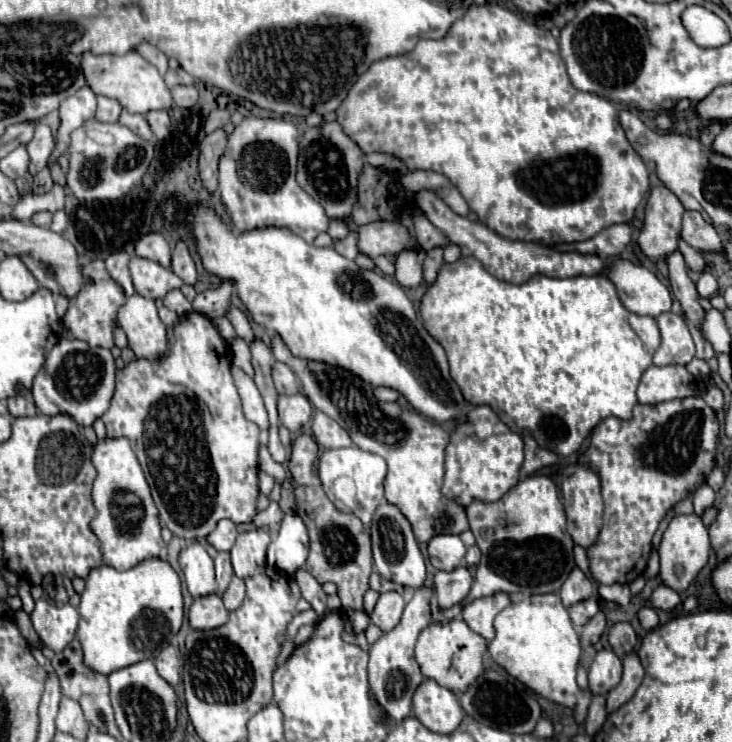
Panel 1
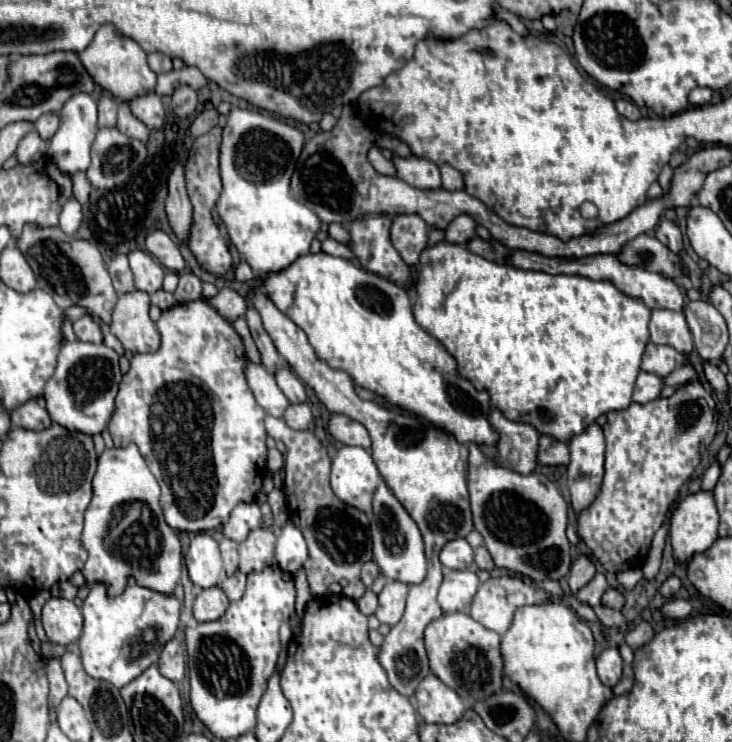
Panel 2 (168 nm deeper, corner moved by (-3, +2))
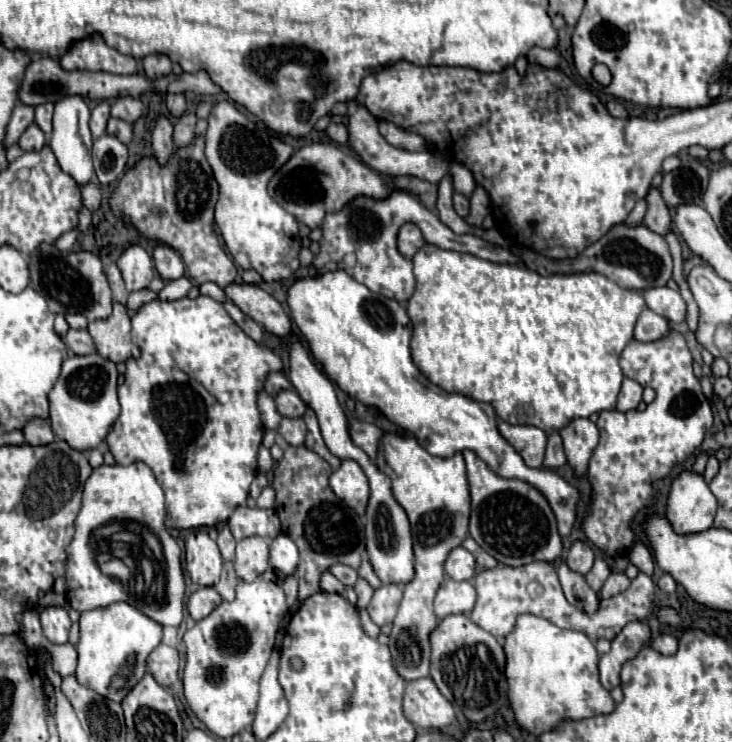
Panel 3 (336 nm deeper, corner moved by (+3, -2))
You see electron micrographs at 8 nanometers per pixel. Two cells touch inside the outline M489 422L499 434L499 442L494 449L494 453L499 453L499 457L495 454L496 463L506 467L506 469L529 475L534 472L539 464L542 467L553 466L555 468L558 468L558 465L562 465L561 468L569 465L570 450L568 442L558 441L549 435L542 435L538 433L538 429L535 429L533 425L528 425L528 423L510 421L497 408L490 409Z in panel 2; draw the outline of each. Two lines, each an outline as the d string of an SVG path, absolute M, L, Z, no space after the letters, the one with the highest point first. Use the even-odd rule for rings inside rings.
M497 408L490 409L489 422L499 434L499 442L494 449L494 453L499 453L499 457L495 454L496 463L523 475L529 475L534 472L539 465L538 447L540 433L538 433L538 429L535 429L533 425L528 425L528 423L510 421Z
M540 434L538 447L538 462L543 466L565 468L570 463L570 450L568 442L558 441L549 435Z

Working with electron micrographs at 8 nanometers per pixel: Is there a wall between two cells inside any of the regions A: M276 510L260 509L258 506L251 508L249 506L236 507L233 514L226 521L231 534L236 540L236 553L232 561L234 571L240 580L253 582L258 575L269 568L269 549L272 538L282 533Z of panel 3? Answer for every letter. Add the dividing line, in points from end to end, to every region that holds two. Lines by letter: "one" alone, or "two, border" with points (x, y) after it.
A: two, border (271, 538), (253, 534), (236, 542)

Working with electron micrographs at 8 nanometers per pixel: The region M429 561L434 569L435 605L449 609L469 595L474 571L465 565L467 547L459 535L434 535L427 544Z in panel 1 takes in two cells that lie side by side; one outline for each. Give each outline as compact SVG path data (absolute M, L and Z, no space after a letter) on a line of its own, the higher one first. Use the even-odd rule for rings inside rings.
M434 535L427 544L429 561L434 571L452 571L458 566L465 565L467 547L459 535Z
M467 565L458 566L452 571L434 571L433 589L435 590L435 605L449 609L469 595L473 585L474 571Z

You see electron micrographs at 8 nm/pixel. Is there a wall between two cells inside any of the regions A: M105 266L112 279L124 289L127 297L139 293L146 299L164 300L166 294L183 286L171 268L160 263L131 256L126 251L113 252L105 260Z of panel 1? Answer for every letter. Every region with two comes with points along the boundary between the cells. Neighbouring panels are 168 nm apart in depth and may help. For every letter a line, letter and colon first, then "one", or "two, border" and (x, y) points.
A: two, border (131, 256), (128, 269), (135, 291)

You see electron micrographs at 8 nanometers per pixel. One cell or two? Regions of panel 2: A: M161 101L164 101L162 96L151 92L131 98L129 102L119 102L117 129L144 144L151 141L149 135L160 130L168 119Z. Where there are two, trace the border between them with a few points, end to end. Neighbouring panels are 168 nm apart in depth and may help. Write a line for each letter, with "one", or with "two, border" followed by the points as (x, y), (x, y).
A: two, border (128, 102), (130, 110), (152, 131)

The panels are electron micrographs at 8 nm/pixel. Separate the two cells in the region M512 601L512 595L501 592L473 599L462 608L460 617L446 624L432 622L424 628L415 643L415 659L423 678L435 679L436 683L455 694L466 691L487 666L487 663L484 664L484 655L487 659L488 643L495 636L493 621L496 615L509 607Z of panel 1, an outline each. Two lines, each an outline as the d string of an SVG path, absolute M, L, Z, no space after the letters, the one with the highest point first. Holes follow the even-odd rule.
M501 592L473 599L462 608L460 617L474 633L489 642L495 636L493 621L496 615L512 601L512 595Z
M457 617L446 624L433 623L420 632L415 643L415 659L420 666L423 678L435 679L436 683L447 687L455 694L466 691L482 673L484 655L487 659L488 641L474 633L466 623Z

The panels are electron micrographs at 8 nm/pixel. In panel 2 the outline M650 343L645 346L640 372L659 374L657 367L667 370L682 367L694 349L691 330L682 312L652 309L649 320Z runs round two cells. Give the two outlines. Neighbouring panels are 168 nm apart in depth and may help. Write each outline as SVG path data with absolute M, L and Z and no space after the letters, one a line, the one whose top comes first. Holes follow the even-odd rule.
M652 309L648 329L654 345L669 345L686 356L694 349L691 330L682 312Z
M648 343L641 359L640 372L659 374L657 367L669 367L667 370L682 367L688 357L669 345Z

